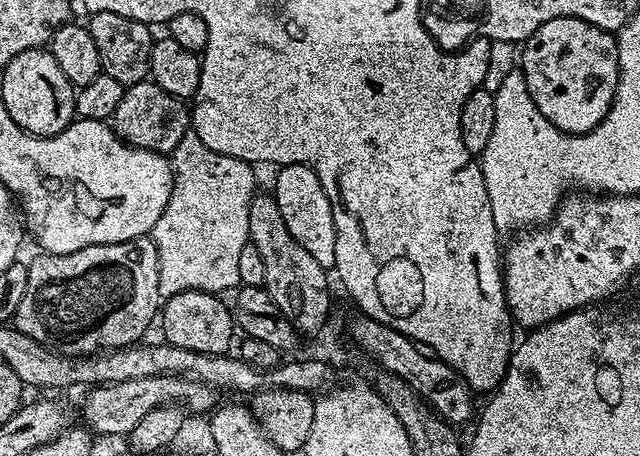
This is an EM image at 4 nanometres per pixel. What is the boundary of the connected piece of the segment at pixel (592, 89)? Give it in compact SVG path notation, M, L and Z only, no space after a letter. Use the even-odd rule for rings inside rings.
M558 17L554 21L546 21L546 25L524 40L522 50L519 70L524 72L530 97L534 105L542 109L542 117L546 117L546 121L553 123L559 131L571 135L586 133L603 121L612 104L620 72L616 35L613 32L603 31L598 29L598 25L590 25L574 17Z

